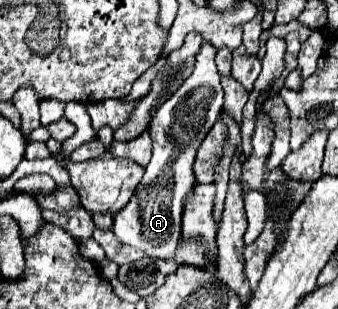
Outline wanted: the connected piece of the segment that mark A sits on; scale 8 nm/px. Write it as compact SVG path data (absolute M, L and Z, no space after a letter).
M203 42L203 48L197 54L197 62L195 62L195 70L189 78L189 82L185 82L185 86L181 86L181 90L177 90L177 94L173 94L173 98L169 98L155 114L151 126L149 126L149 134L153 140L153 158L149 162L149 166L145 168L145 176L141 180L141 184L137 186L133 198L129 200L129 204L119 210L113 216L113 234L119 238L119 242L123 244L133 244L135 248L143 250L149 256L157 256L157 258L173 258L175 248L179 244L181 238L181 202L185 198L185 194L191 194L193 186L197 184L193 178L193 158L197 154L197 146L203 142L205 134L213 128L213 124L217 122L217 116L221 114L223 108L223 88L219 82L219 72L215 66L215 48L209 46L207 42Z

